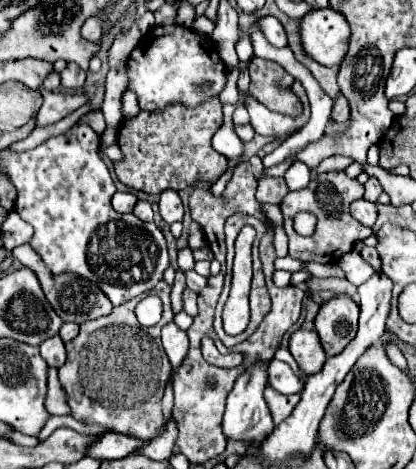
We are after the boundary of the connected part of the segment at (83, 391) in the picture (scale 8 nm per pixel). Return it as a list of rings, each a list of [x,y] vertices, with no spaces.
[[[164,280],[158,282],[158,286],[152,290],[152,294],[156,294],[164,304],[162,320],[156,326],[142,327],[136,320],[134,310],[140,300],[145,297],[144,293],[132,298],[130,302],[126,302],[122,306],[116,306],[104,318],[84,322],[80,326],[78,338],[74,338],[72,342],[66,344],[68,358],[66,358],[66,364],[62,368],[58,368],[58,376],[60,376],[62,388],[68,396],[68,406],[72,410],[72,416],[76,420],[80,420],[84,424],[96,424],[106,430],[128,434],[128,436],[134,436],[140,440],[152,440],[160,434],[160,400],[164,394],[166,380],[170,376],[170,362],[168,362],[168,356],[160,342],[160,328],[164,328],[164,324],[174,320],[174,310],[170,304],[170,286]]]

